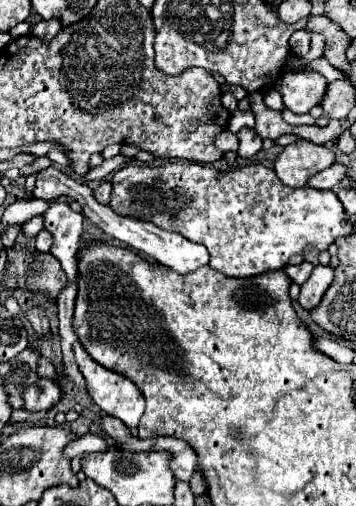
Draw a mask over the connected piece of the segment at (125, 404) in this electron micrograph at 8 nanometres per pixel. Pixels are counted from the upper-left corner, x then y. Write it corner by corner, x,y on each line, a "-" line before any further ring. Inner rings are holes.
75,344
73,352
75,352
75,362
79,364
81,374
87,380
89,396
93,398
93,402
103,412
119,418
129,430
135,430
139,420
141,420
141,416
143,416
143,408
145,408
145,400
143,400
143,394
139,392
139,388
131,380
127,380
125,376
119,376
117,372
111,372
111,370
103,368
101,364
95,364
95,360
91,360
91,356
87,356
87,350
81,348
81,344

